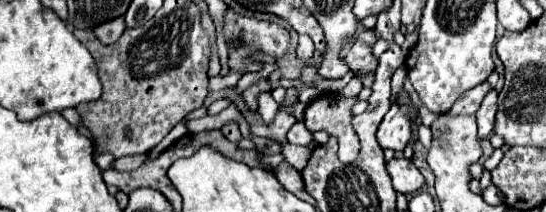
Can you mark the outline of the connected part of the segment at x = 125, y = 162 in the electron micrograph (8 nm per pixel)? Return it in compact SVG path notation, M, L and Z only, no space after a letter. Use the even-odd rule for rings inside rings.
M143 153L143 155L127 155L127 157L119 157L119 159L113 161L113 167L115 167L117 171L133 171L133 169L137 169L139 165L143 165L145 155L147 155L147 153Z

